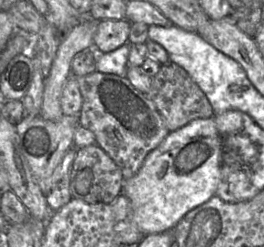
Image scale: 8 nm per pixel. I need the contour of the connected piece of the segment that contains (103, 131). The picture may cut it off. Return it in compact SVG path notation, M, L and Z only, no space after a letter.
M94 73L76 77L83 104L78 123L95 135L96 145L104 150L120 168L123 178L133 177L146 156L158 147L170 133L156 105L137 90L127 77Z

